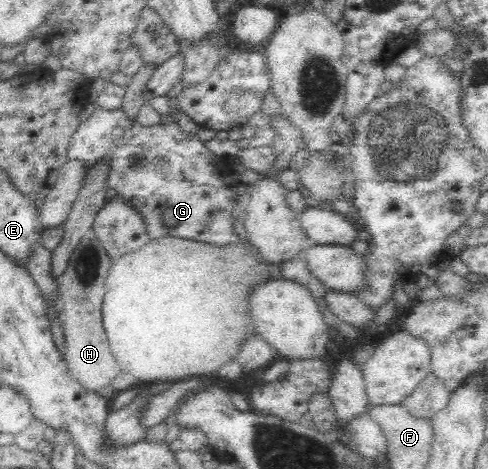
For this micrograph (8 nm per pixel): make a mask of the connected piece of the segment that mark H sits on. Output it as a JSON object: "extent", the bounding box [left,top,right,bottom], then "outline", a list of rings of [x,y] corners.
{"extent":[57,231,121,394],"outline":[[[92,231],[79,240],[69,258],[67,269],[57,280],[60,284],[60,300],[64,305],[60,313],[66,339],[64,361],[72,378],[92,394],[98,394],[103,388],[111,385],[121,371],[113,358],[101,313],[103,295],[107,293],[105,279],[109,275],[111,263],[107,250]]]}

